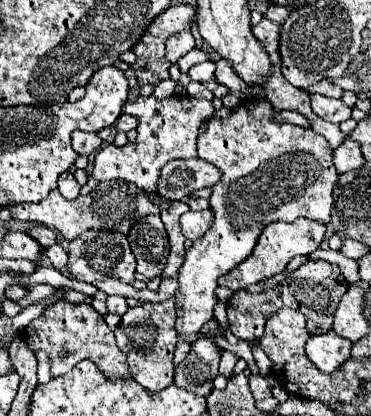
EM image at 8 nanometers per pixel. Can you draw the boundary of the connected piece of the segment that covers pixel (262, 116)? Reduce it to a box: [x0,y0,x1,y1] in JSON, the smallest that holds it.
[176,99,338,341]

